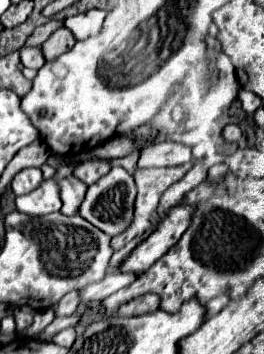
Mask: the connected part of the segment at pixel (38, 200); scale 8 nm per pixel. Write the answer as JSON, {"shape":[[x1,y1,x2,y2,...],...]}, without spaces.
{"shape":[[60,166,56,174,48,180,44,180,36,190,22,194,16,198,16,208,30,216,44,216,50,212,58,212,62,208,60,192,58,192,58,180,72,174,72,166]]}

